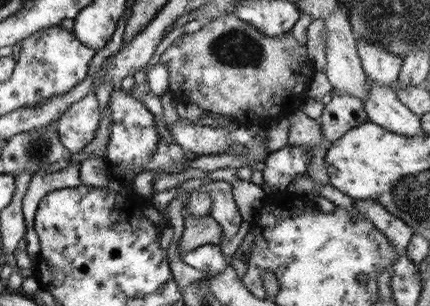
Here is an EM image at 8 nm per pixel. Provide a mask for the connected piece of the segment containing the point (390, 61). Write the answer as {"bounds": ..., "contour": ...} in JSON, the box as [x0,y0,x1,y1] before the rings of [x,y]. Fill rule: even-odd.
{"bounds":[355,40,402,85],"contour":[[[357,40],[355,45],[362,71],[378,85],[389,85],[397,80],[402,59],[372,41]]]}

